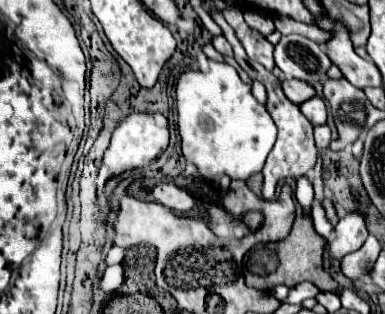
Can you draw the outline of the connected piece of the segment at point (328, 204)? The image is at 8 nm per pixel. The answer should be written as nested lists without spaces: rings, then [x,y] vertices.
[[[326,196],[324,200],[322,200],[322,208],[326,210],[326,218],[328,218],[328,222],[332,224],[332,228],[338,224],[338,220],[340,220],[340,212],[338,212],[338,204],[330,198],[330,196]]]

